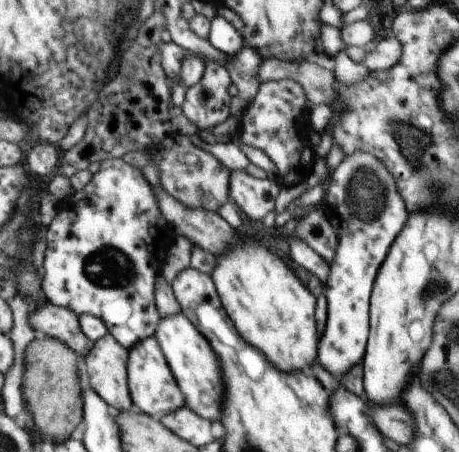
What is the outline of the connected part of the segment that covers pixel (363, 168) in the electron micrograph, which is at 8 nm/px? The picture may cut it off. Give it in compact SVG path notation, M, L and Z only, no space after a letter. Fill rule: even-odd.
M354 152L346 155L325 184L320 202L324 216L336 236L338 248L330 266L330 276L324 285L328 304L326 332L319 346L319 364L333 377L344 377L367 356L367 341L371 334L371 294L388 250L402 232L408 220L404 202L394 176L385 163L373 154Z

